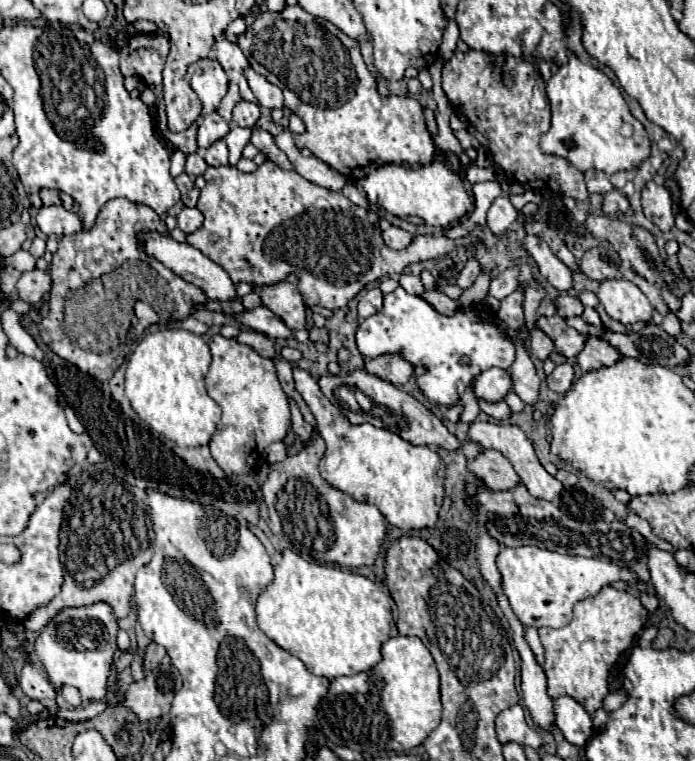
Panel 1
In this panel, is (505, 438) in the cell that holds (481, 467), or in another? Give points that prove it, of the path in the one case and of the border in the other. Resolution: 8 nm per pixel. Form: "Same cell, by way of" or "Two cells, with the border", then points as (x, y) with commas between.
Two cells, with the border (484, 450), (496, 450), (504, 455), (514, 466), (516, 473), (518, 473), (522, 480), (522, 484)

